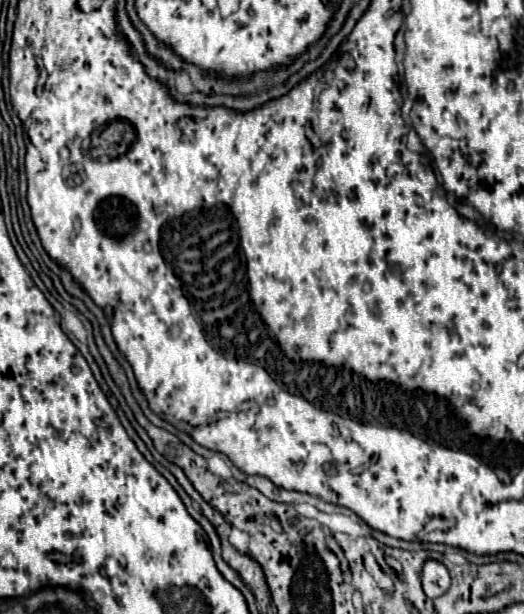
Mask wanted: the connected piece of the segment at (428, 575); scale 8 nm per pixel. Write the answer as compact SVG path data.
M428 560L422 570L422 588L430 598L444 594L450 588L450 574L442 562Z

